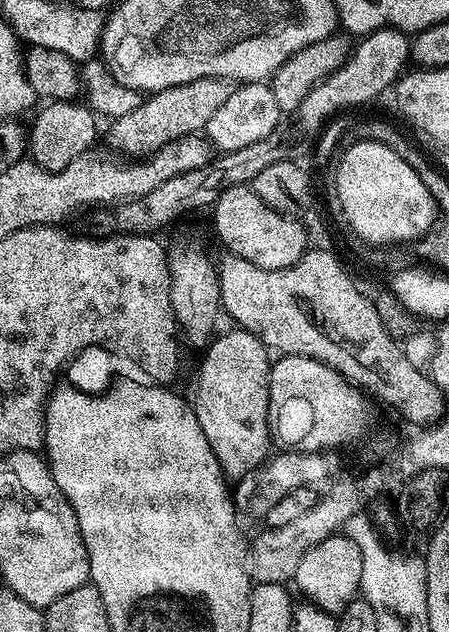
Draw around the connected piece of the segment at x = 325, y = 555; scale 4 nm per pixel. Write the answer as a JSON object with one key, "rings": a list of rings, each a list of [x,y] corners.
{"rings":[[[339,532],[329,538],[319,538],[317,543],[300,555],[292,582],[293,585],[298,585],[298,590],[306,597],[303,599],[307,603],[325,610],[327,614],[337,616],[359,597],[363,570],[360,548],[345,533]]]}

